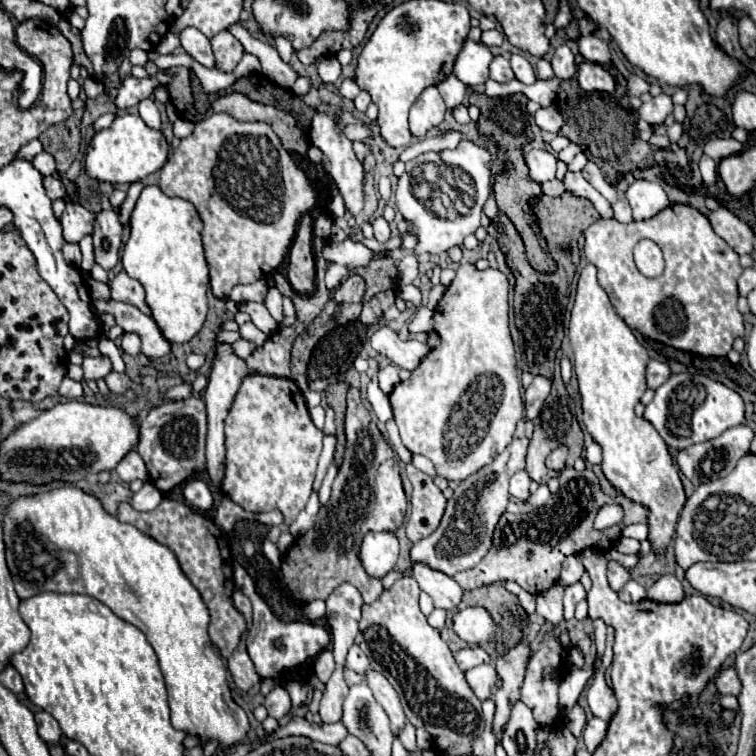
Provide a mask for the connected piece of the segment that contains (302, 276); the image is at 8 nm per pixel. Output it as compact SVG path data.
M305 214L299 222L295 242L289 252L289 282L295 292L311 294L315 290L315 260L311 250L311 214Z

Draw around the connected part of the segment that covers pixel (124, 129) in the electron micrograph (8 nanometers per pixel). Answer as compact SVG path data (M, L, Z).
M123 112L115 118L115 122L107 130L101 130L93 136L87 148L85 168L91 178L111 184L123 184L123 182L133 184L161 170L163 164L167 162L167 154L169 154L169 144L161 130L149 128L139 114Z

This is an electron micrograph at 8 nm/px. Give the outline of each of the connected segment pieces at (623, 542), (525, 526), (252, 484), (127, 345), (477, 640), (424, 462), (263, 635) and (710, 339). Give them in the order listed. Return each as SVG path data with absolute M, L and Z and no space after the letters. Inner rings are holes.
M621 538L615 548L623 554L631 554L631 552L639 552L641 544L639 544L639 540L633 540L633 538Z
M563 468L559 474L559 484L561 484L559 486L561 490L557 494L553 494L553 498L549 500L547 506L537 508L529 514L505 512L501 516L501 520L495 528L491 552L481 560L479 566L455 574L455 580L463 590L473 590L473 588L487 586L493 582L513 580L529 594L541 594L541 592L549 590L551 584L557 582L561 564L567 556L579 554L587 548L607 552L615 546L615 542L621 536L621 530L625 526L647 520L647 508L643 508L643 504L635 504L633 500L627 500L621 494L617 494L615 498L603 494L603 490L599 486L599 478L591 470L577 472L573 468L571 470ZM607 502L621 504L625 508L625 520L623 520L623 524L619 524L615 528L597 532L593 528L593 520L595 520L599 508Z
M249 374L229 410L225 420L225 446L227 446L227 462L225 462L225 480L223 494L233 502L243 506L249 512L269 512L281 510L285 522L291 524L297 514L305 508L315 480L317 460L323 446L323 432L311 422L303 394L289 378L275 376L259 376Z
M125 332L121 340L123 340L123 342L121 342L121 348L123 348L125 354L137 356L137 354L141 352L141 340L139 340L139 336L135 336L133 332Z
M479 606L461 608L453 616L453 630L461 640L469 644L485 644L493 640L495 634L501 632L501 628L491 618L491 614Z
M415 454L415 456L411 458L411 464L413 464L415 468L423 470L423 472L425 472L425 474L429 474L429 476L435 476L435 468L433 468L431 460L427 460L425 456L421 456L421 454Z
M233 564L233 580L235 580L235 588L239 592L243 592L253 604L253 626L247 632L245 642L247 642L247 652L249 652L249 656L257 668L257 674L261 678L277 678L283 670L303 664L305 660L317 656L321 650L325 650L329 646L329 634L323 626L311 624L311 622L285 624L285 622L277 620L275 614L265 604L265 600L255 592L255 584L243 566Z
M671 204L657 216L631 224L599 218L583 234L585 234L585 258L597 266L599 284L607 292L619 318L631 330L637 330L641 336L651 338L655 342L673 346L677 350L695 352L701 356L727 356L733 346L733 340L743 338L745 334L743 316L737 310L737 278L743 272L743 268L739 266L739 256L721 236L713 232L707 216L703 216L699 210L685 204ZM641 238L653 240L663 250L665 272L659 278L647 278L639 270L635 270L633 246ZM671 300L681 304L683 314L665 312L667 308L671 308Z

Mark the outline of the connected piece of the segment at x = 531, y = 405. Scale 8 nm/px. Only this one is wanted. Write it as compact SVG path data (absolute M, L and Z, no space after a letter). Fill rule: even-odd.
M535 376L531 386L527 388L525 394L525 420L535 420L535 416L539 414L545 398L549 396L551 390L551 380L545 376Z

